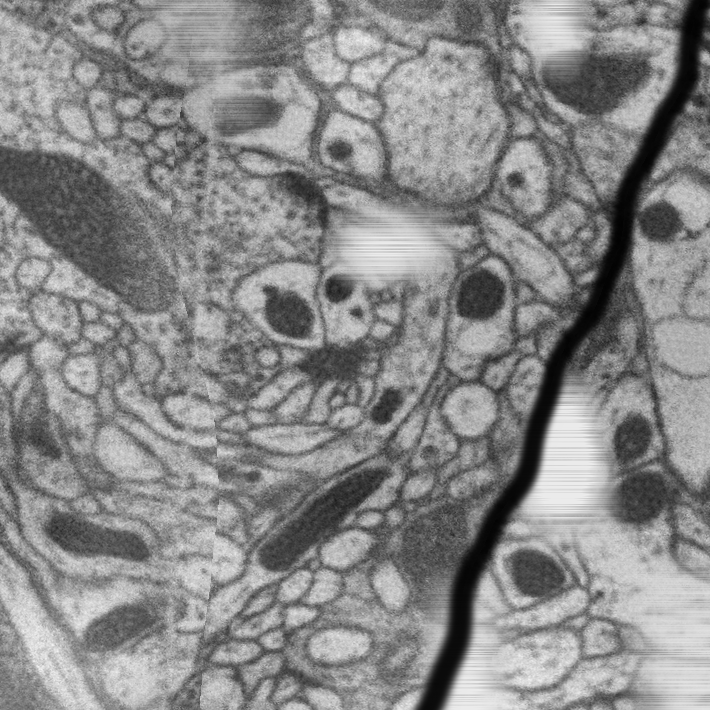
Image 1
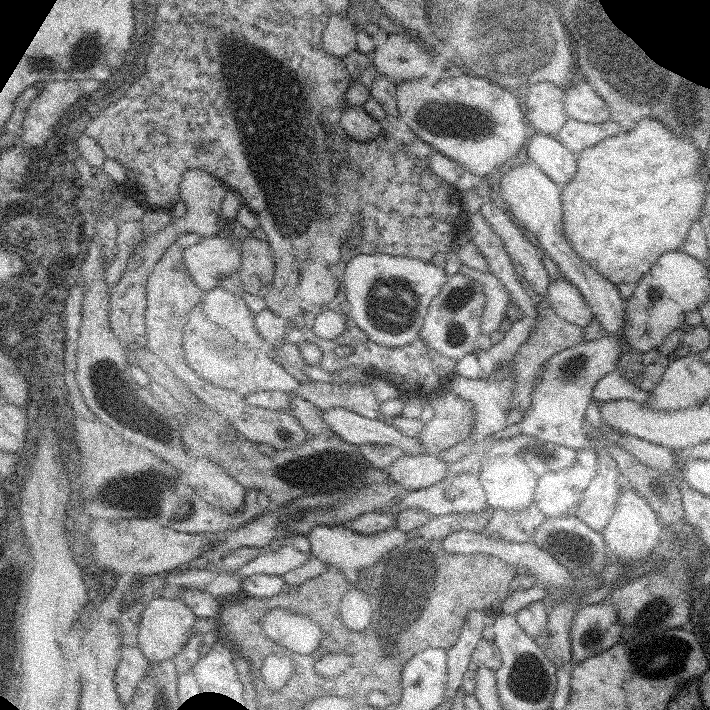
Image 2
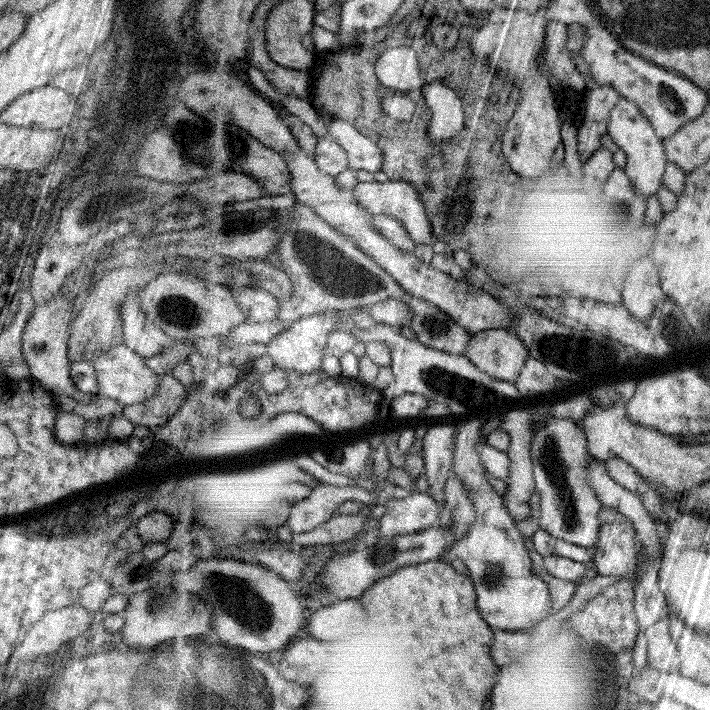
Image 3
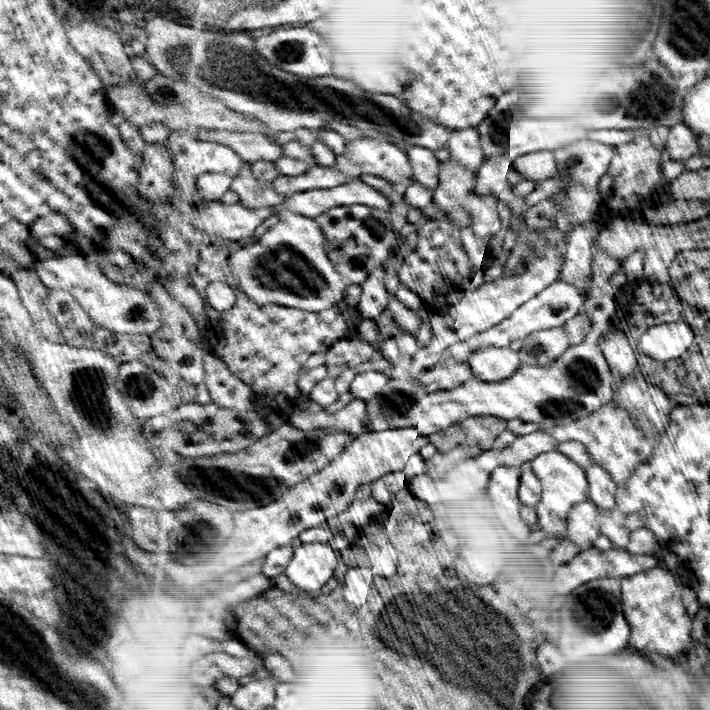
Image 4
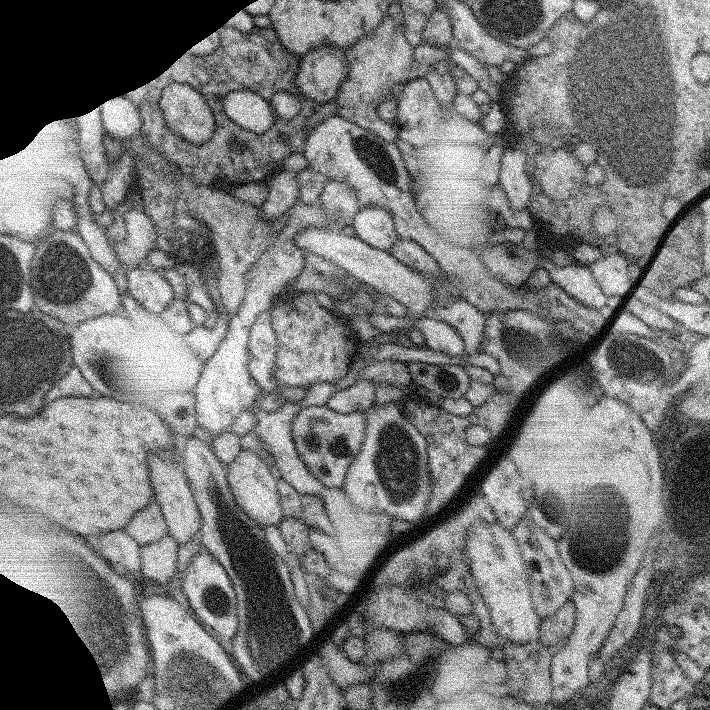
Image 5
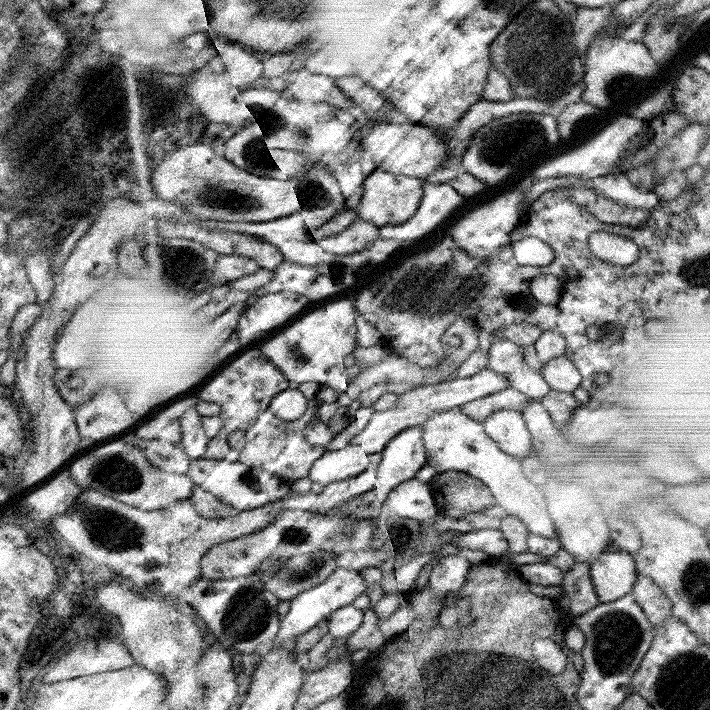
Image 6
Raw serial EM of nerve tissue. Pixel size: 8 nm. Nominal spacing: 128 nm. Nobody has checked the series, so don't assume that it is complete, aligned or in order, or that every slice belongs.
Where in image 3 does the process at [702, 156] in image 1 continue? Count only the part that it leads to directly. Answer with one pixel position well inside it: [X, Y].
[701, 658]

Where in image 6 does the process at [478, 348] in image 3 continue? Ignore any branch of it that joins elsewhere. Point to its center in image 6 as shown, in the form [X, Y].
[508, 429]

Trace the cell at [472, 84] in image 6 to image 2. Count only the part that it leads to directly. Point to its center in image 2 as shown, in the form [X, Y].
[638, 196]

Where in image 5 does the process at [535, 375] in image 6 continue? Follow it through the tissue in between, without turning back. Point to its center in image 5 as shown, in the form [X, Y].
[226, 388]

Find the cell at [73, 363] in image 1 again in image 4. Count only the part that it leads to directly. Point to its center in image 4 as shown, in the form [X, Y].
[118, 307]

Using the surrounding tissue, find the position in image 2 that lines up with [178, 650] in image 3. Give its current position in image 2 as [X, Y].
[446, 50]

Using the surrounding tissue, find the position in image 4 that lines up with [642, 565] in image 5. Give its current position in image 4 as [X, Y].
[48, 417]

